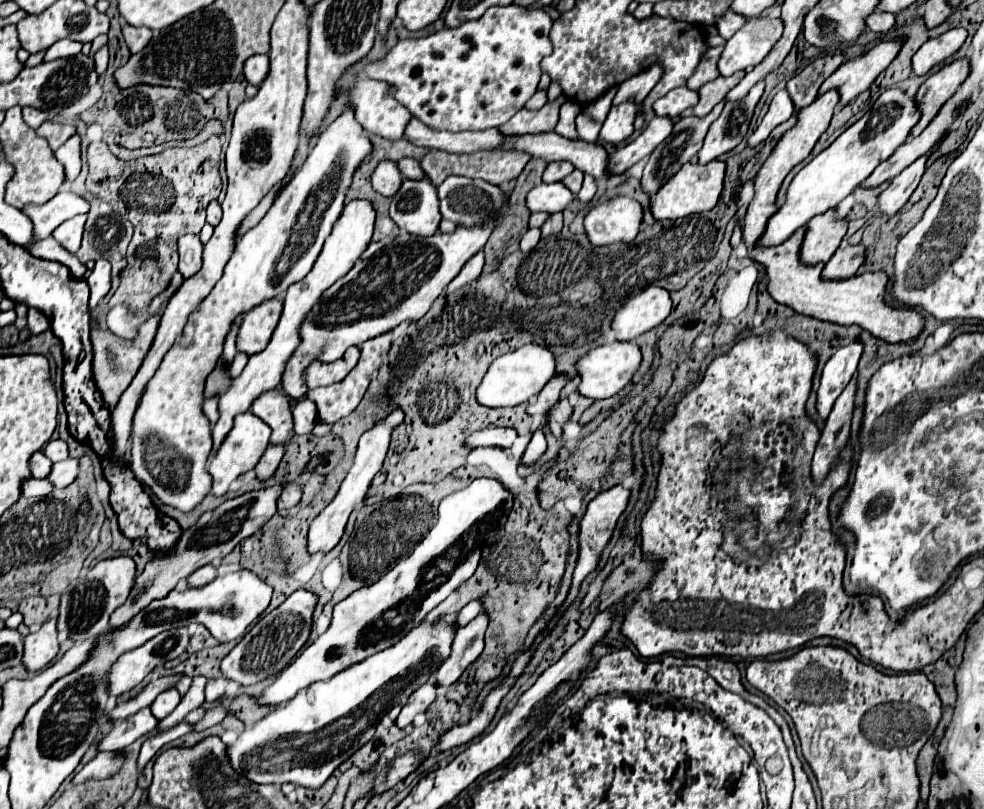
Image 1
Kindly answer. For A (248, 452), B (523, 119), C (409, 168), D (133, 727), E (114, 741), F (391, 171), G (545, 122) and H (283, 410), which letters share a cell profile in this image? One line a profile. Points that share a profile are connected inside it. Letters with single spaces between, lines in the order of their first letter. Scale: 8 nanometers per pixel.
A
B G
C
D E
F
H

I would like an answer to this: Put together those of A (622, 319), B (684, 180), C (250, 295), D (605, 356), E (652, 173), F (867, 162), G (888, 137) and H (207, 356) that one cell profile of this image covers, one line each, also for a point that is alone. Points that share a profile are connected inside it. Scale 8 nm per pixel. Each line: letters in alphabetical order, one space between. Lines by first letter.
A
B
C H
D
E
F G

